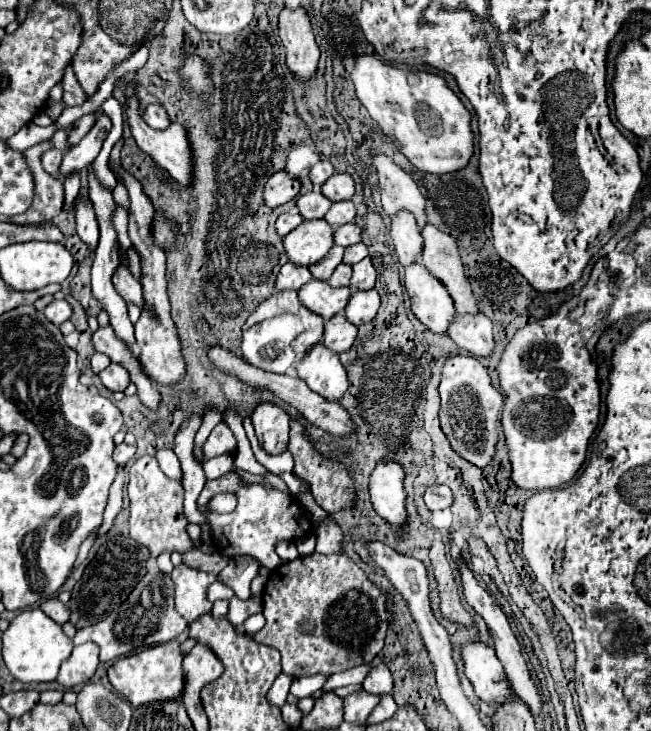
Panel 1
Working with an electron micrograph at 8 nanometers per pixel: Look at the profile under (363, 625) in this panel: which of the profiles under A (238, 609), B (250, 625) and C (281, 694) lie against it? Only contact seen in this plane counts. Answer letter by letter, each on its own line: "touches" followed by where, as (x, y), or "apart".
A: touches (262, 603)
B: touches (262, 627)
C: touches (287, 675)

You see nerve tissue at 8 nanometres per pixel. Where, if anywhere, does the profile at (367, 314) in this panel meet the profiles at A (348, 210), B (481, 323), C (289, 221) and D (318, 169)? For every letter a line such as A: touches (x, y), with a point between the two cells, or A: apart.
A: apart
B: apart
C: apart
D: apart

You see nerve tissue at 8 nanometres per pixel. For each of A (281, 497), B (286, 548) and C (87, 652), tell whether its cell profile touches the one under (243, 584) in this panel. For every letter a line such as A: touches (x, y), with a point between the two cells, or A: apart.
A: touches (247, 555)
B: apart
C: apart

